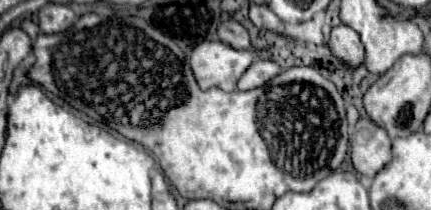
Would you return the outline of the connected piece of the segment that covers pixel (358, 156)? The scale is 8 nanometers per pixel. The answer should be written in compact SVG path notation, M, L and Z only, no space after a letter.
M361 118L351 134L351 162L361 176L375 178L391 162L391 138L369 118Z

